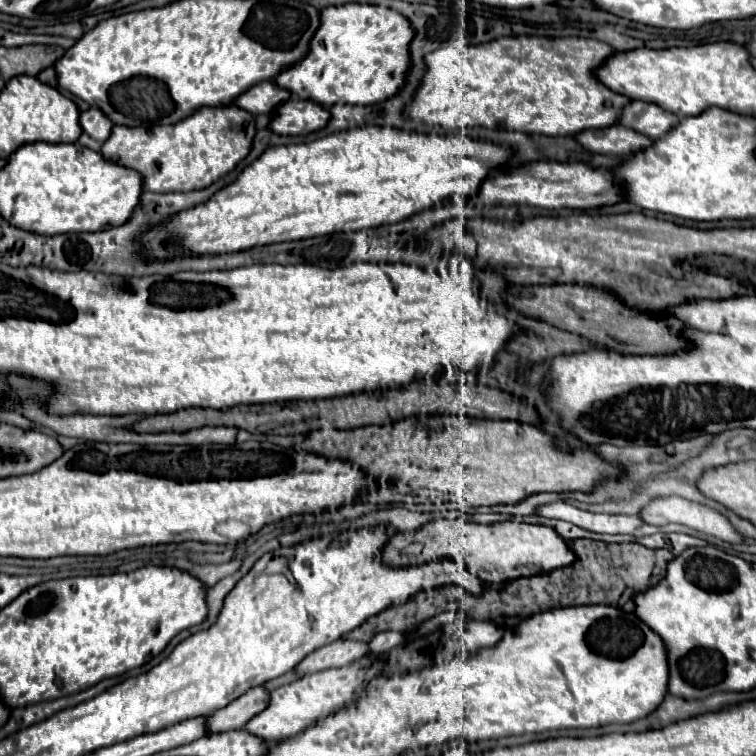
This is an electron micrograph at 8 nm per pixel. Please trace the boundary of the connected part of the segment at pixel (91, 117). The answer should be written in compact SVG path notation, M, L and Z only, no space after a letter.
M95 108L81 112L79 124L81 124L83 132L89 134L97 142L105 142L111 134L111 128L113 128L113 122L101 110L95 110Z

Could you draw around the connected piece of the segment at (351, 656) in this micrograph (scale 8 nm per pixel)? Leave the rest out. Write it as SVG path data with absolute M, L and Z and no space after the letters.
M337 640L333 644L321 646L305 660L301 660L295 666L295 672L299 676L307 676L313 672L329 670L329 668L341 668L345 664L353 664L355 660L363 658L369 652L369 646L365 642L353 642L353 640Z

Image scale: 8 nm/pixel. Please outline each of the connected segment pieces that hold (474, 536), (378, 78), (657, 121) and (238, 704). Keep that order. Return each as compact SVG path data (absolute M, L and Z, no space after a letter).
M465 518L459 520L435 520L409 534L409 544L387 542L381 552L381 562L387 566L417 566L423 562L433 562L437 558L461 560L473 576L485 584L499 584L505 580L545 574L555 568L569 566L575 556L567 548L565 540L549 526L533 526L523 522L495 522L495 524L475 524Z
M343 4L343 6L329 6L321 10L321 24L309 42L309 52L305 58L295 62L293 66L285 68L277 74L275 82L297 94L303 100L313 100L323 108L331 108L333 104L377 104L393 96L397 88L401 88L405 80L405 72L409 70L409 40L413 38L409 20L399 12L383 6L371 4Z
M631 100L621 110L621 116L619 116L617 124L633 128L633 130L645 134L651 140L657 140L657 136L665 136L665 132L669 128L673 128L673 124L677 124L677 120L679 120L677 116L661 110L655 104Z
M261 686L245 692L241 698L233 700L229 706L209 714L207 732L219 734L227 730L239 730L243 724L247 724L255 714L259 714L267 706L267 696L269 692L263 690Z

